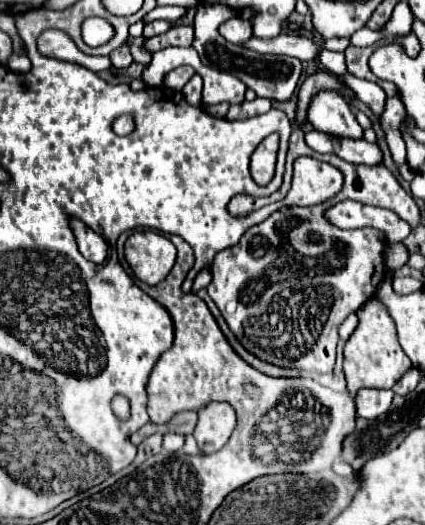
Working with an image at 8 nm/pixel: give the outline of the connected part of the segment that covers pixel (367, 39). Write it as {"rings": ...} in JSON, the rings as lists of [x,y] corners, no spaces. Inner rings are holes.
{"rings":[[[363,27],[363,29],[357,31],[353,37],[349,37],[349,43],[351,43],[353,47],[367,47],[367,45],[373,45],[377,39],[379,39],[379,33]]]}

